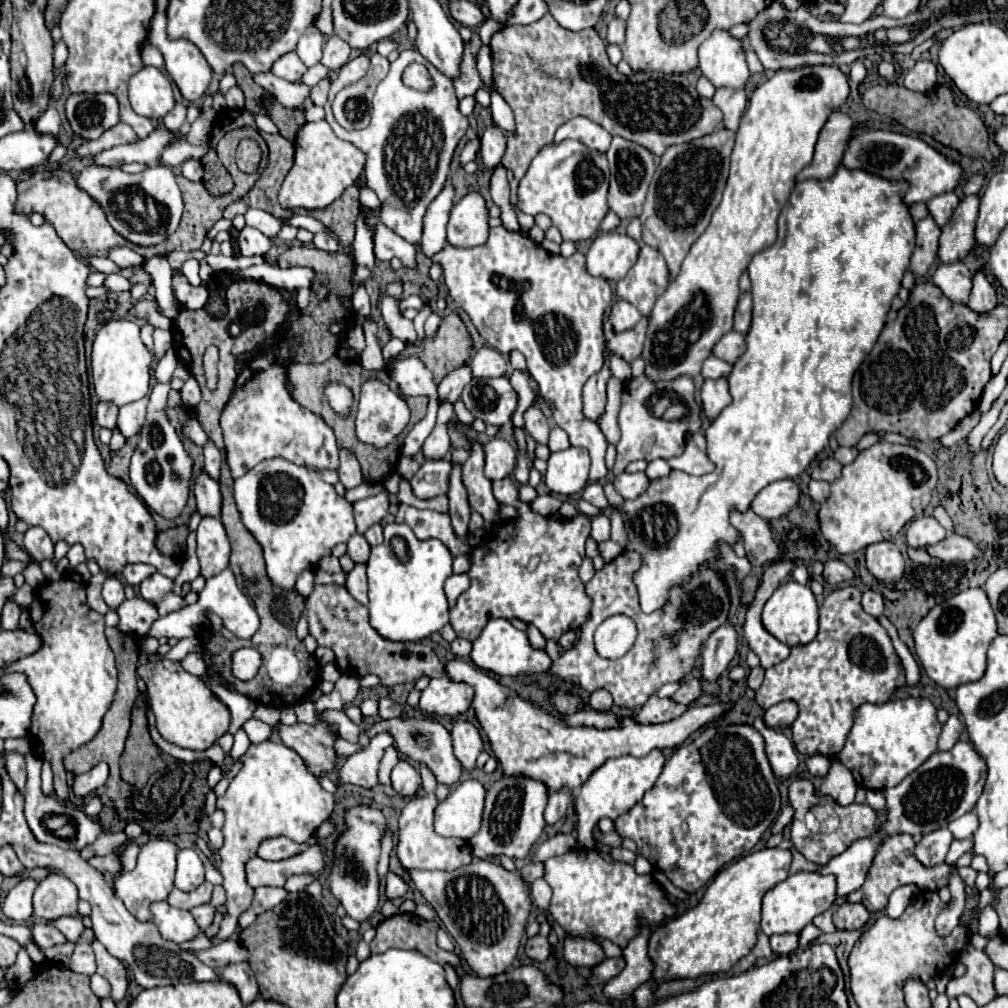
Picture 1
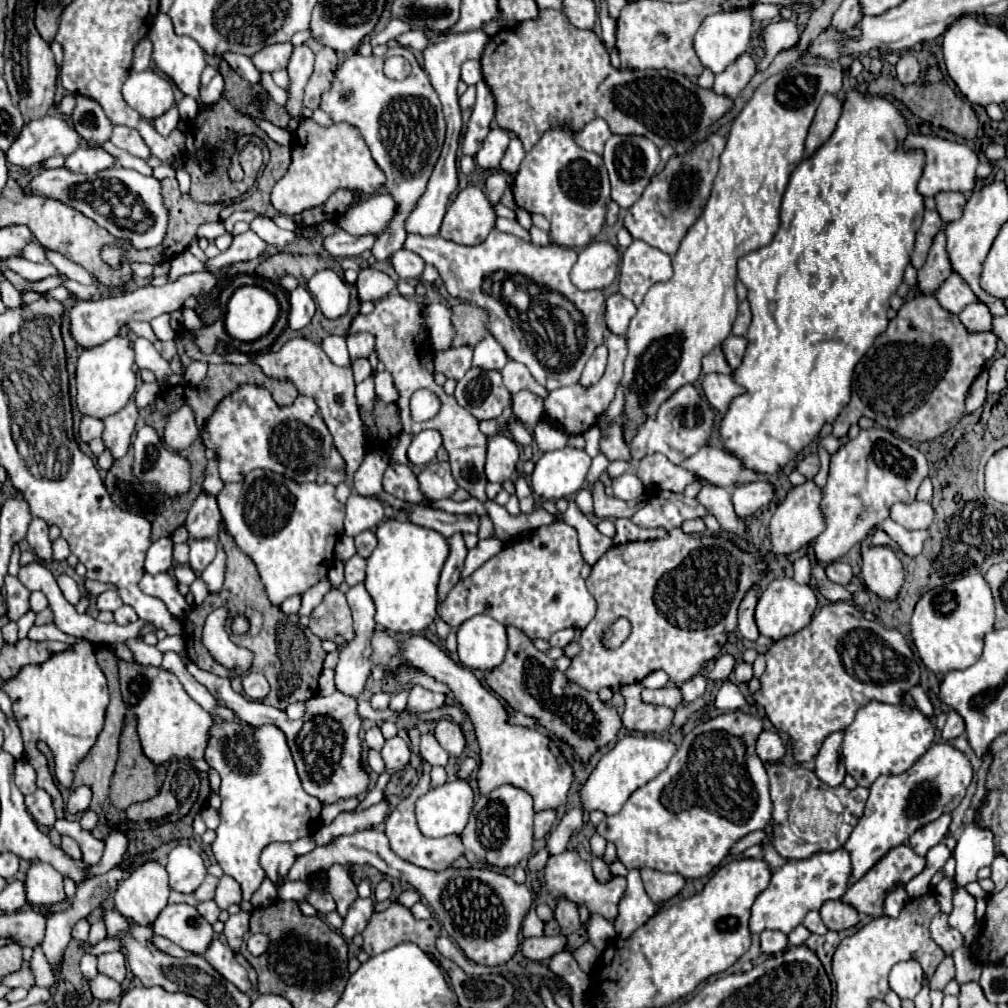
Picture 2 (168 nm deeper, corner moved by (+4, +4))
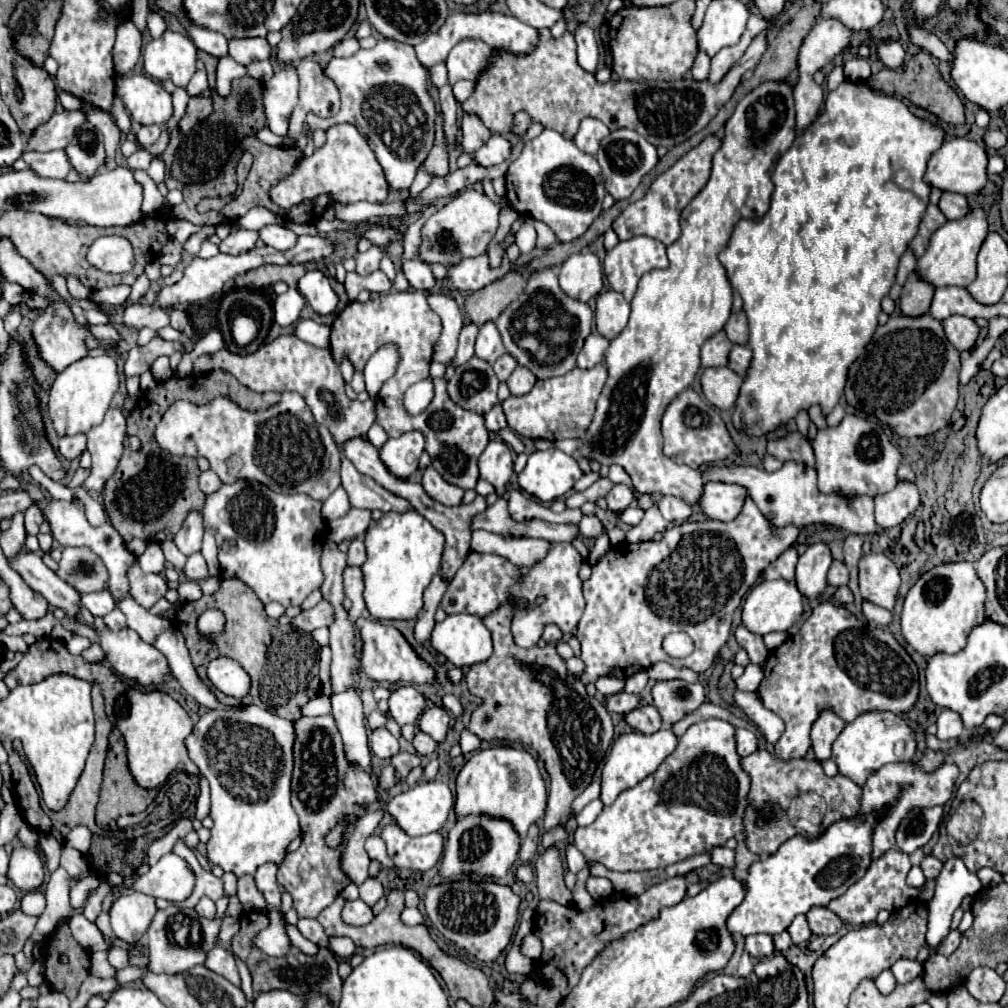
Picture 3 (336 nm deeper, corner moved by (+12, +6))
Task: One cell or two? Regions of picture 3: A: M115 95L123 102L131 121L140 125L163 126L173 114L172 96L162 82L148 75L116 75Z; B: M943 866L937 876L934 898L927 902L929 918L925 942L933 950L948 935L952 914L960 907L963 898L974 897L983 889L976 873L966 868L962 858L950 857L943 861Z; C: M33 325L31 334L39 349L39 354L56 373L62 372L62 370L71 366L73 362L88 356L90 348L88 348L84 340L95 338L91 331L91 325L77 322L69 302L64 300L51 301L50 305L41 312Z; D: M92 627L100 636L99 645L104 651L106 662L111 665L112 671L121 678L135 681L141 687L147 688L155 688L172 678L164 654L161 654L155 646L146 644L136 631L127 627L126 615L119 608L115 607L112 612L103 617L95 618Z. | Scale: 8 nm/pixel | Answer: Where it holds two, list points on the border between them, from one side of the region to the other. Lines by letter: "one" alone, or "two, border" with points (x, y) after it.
A: one
B: one
C: one
D: two, border (103, 617), (102, 621), (104, 624), (113, 631), (126, 627)

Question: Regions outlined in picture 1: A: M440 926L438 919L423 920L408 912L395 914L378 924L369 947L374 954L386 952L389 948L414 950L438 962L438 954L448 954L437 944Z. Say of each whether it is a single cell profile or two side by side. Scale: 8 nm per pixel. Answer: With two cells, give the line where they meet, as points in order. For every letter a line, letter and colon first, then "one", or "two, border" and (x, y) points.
A: one

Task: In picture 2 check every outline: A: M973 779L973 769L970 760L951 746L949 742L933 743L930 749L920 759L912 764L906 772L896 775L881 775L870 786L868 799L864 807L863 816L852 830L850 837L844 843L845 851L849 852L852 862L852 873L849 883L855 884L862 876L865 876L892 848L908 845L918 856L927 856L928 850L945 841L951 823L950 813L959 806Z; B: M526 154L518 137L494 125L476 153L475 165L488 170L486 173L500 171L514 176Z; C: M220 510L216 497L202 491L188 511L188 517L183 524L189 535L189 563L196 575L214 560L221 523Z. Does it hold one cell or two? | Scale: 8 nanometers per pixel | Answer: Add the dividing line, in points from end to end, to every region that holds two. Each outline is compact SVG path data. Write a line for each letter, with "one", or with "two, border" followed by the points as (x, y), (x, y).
A: two, border (949, 813), (940, 814), (928, 821), (907, 840), (907, 844)
B: two, border (510, 134), (506, 151), (499, 162), (499, 170)
C: two, border (189, 539), (203, 539), (216, 539)

